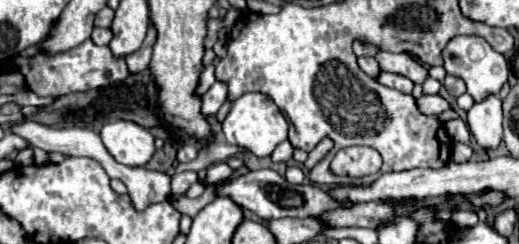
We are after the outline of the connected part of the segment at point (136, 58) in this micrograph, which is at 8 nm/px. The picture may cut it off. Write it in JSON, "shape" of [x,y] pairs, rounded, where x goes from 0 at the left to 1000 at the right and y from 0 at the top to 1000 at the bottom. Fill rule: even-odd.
{"shape":[[[289,102],[285,143],[281,143],[274,193],[270,193],[262,217],[254,217],[254,225],[243,234],[243,266],[247,266],[247,291],[250,291],[254,307],[262,307],[262,299],[270,299],[270,291],[277,291],[277,283],[285,275],[289,234],[293,234],[293,184],[297,184],[297,160],[301,160],[301,127],[297,127],[297,111]]]}

